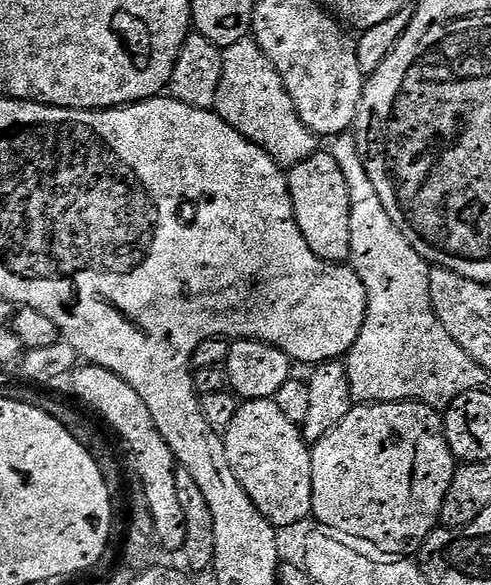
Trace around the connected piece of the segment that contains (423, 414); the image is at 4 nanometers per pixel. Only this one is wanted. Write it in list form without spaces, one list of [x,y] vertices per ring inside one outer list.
[[[410,400],[408,402],[367,402],[354,405],[354,410],[346,409],[341,417],[336,419],[328,427],[327,443],[329,442],[329,455],[325,458],[324,441],[314,442],[311,446],[313,455],[313,512],[312,517],[322,522],[324,529],[329,532],[336,532],[338,535],[349,538],[362,538],[373,546],[378,546],[385,556],[409,556],[418,549],[425,541],[426,536],[438,525],[441,516],[441,505],[447,496],[447,488],[453,479],[455,459],[451,448],[445,439],[445,419],[434,407],[428,406],[426,402]]]

